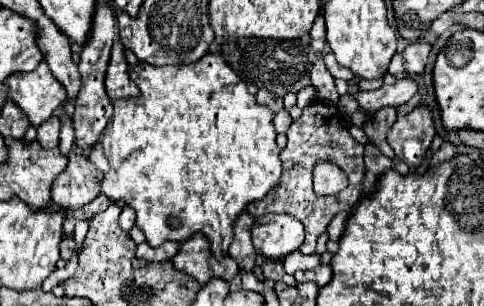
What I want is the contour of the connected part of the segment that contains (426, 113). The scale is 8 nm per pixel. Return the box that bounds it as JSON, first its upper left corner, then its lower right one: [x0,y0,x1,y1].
[388,105,436,159]

